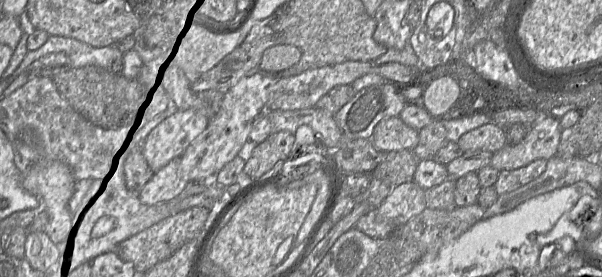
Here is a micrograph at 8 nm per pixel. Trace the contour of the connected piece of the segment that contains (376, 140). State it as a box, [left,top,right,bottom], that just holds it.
[371,116,419,153]

